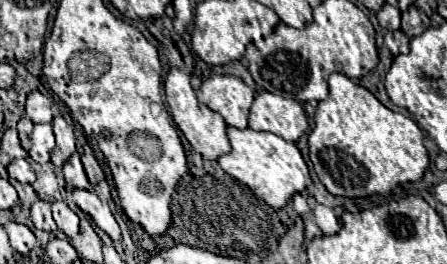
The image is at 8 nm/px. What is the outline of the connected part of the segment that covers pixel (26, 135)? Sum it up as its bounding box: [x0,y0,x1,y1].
[18,117,34,151]

